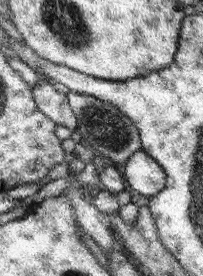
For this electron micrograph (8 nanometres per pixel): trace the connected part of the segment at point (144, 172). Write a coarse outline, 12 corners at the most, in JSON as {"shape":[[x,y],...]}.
{"shape":[[142,150],[130,155],[124,175],[148,198],[162,191],[166,174]]}

